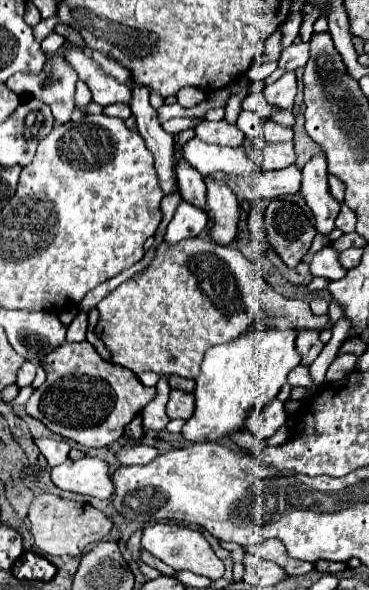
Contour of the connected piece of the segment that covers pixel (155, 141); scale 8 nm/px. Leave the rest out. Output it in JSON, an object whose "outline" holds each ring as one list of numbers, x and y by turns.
{"outline":[[132,81,130,91,132,91,130,109,132,109,132,115,136,117,136,129,144,137,146,147,154,153,160,187,168,195,168,193,178,189,174,161,172,161,174,137,162,129,162,125,160,125,160,121,156,117,156,109,148,101,150,89,144,87,144,85,138,85,136,81]]}

